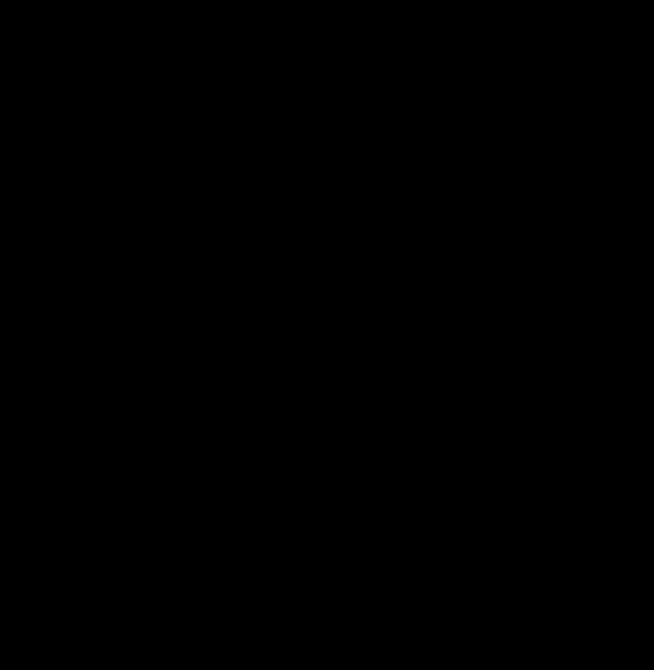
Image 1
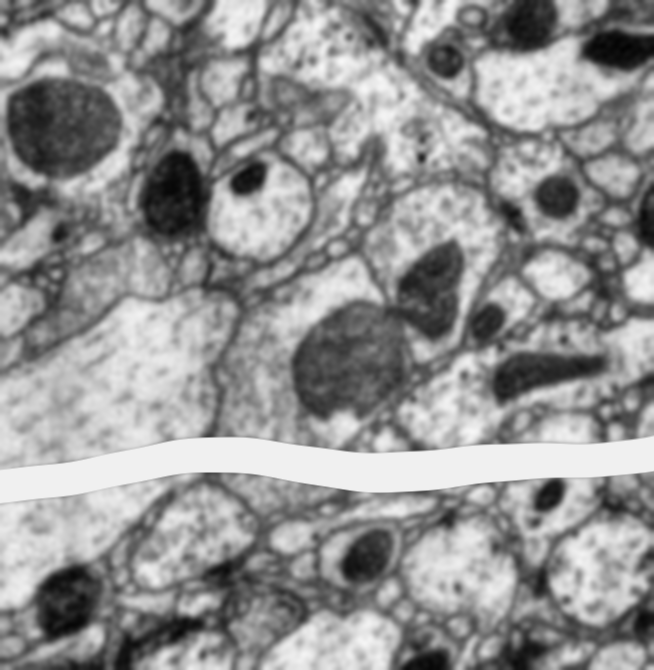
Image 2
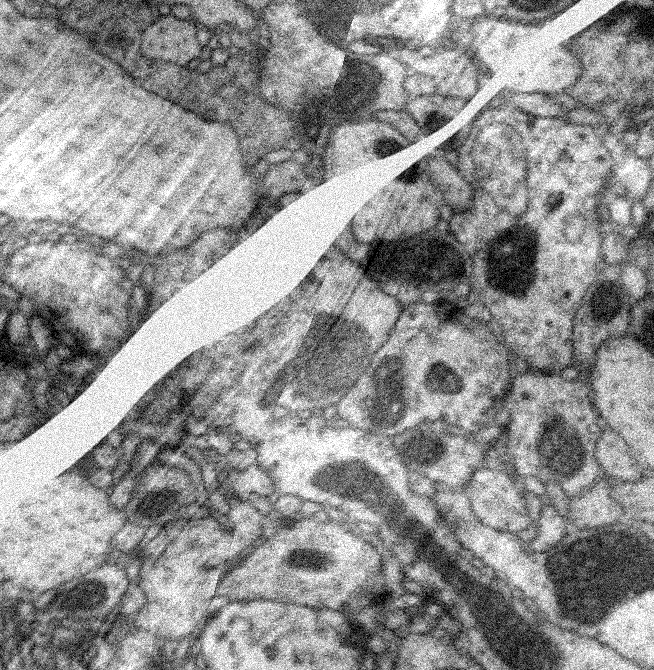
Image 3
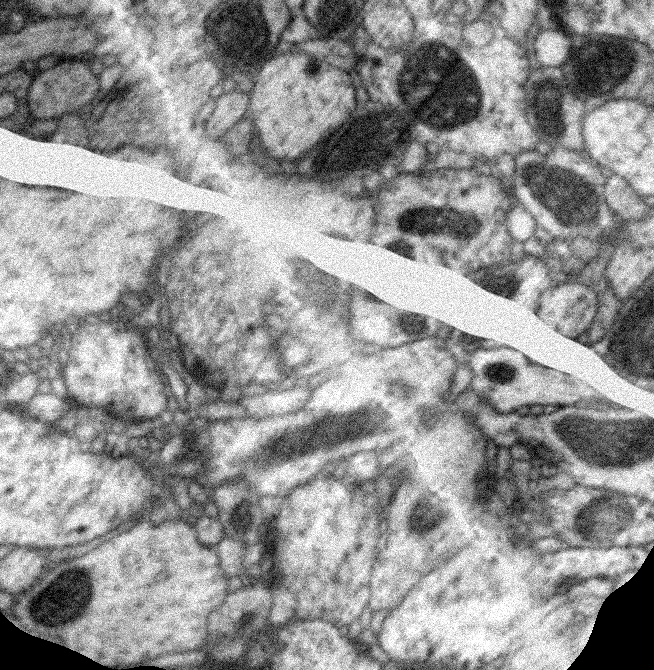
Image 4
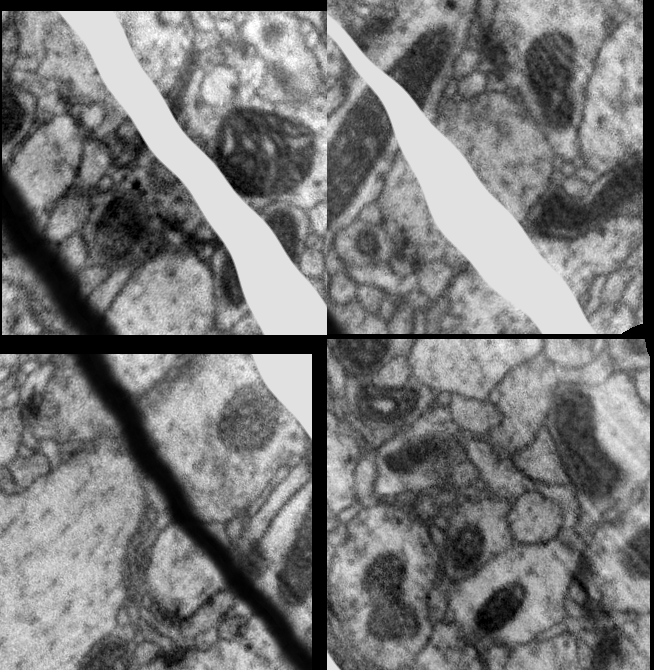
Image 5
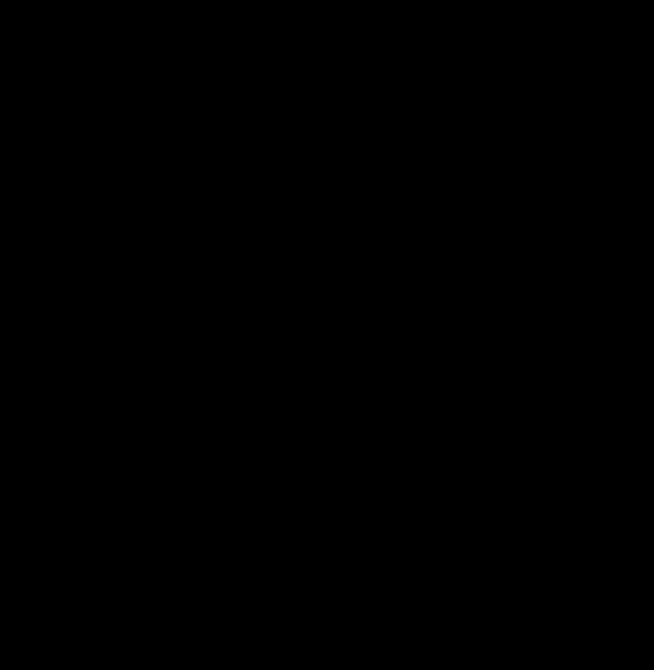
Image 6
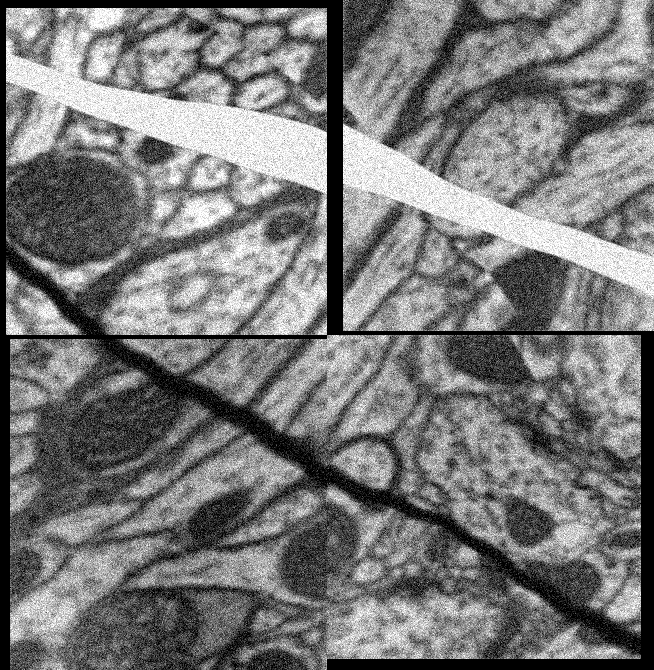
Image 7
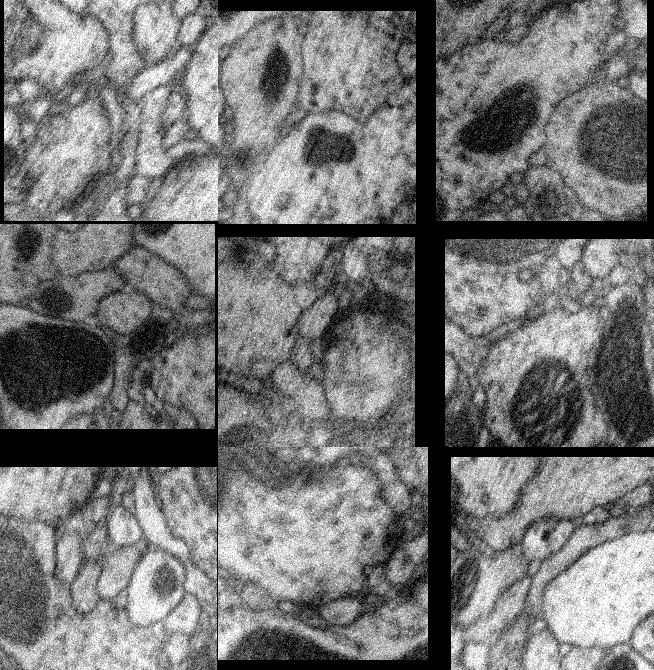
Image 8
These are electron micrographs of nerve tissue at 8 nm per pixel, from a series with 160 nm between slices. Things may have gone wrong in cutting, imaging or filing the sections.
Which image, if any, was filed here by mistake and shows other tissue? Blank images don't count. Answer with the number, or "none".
7

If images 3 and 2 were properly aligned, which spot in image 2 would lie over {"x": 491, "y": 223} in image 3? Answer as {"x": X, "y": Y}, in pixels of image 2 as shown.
{"x": 334, "y": 134}

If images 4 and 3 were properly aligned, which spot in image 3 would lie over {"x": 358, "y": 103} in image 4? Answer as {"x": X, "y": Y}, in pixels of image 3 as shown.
{"x": 429, "y": 225}

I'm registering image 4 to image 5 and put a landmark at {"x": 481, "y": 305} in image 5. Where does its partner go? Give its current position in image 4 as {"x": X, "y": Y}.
{"x": 279, "y": 656}

